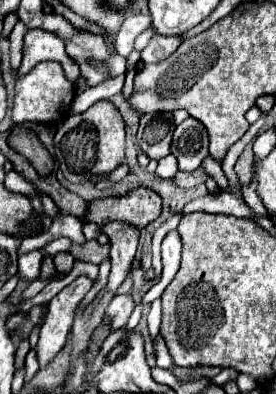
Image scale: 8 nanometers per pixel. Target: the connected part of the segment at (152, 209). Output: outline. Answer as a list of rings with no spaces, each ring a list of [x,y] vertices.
[[[139,186],[125,196],[91,200],[87,210],[87,220],[89,222],[93,220],[99,226],[119,220],[119,222],[133,224],[137,228],[145,228],[149,222],[159,218],[161,206],[163,200],[155,190],[147,186]]]

